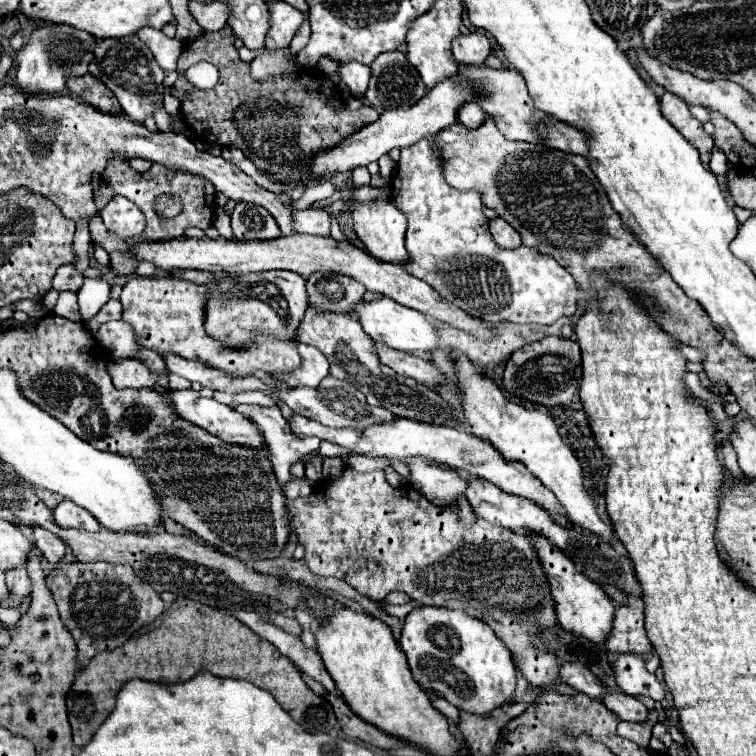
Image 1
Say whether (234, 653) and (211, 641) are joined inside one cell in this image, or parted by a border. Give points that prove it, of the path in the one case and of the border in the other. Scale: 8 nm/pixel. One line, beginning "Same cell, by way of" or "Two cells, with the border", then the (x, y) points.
Same cell, by way of (223, 645)

